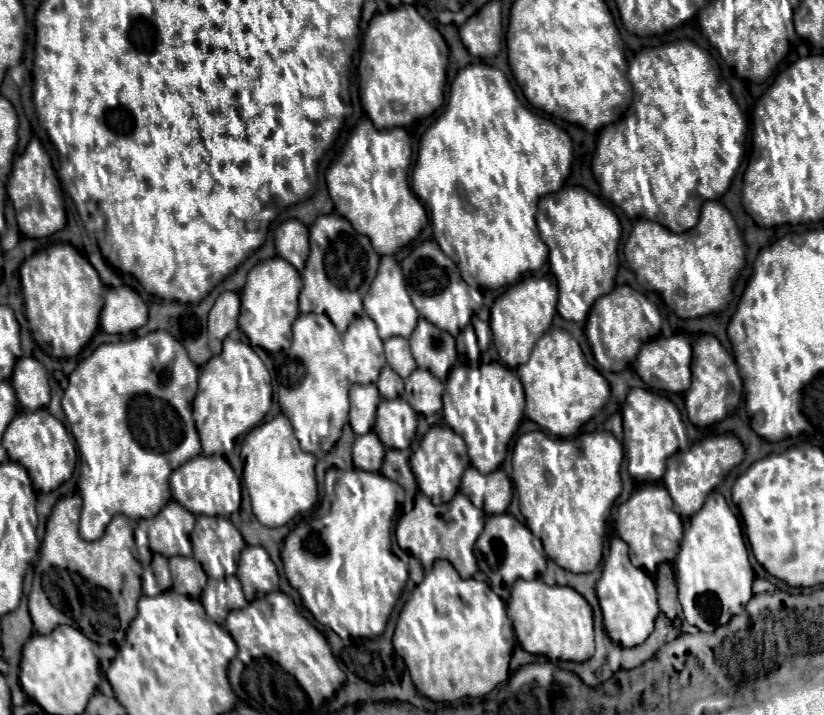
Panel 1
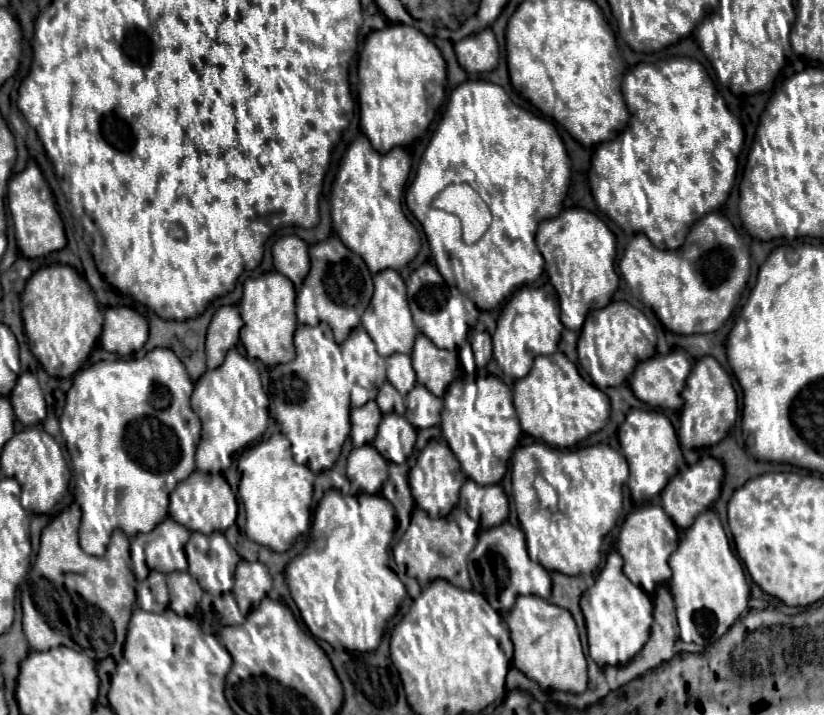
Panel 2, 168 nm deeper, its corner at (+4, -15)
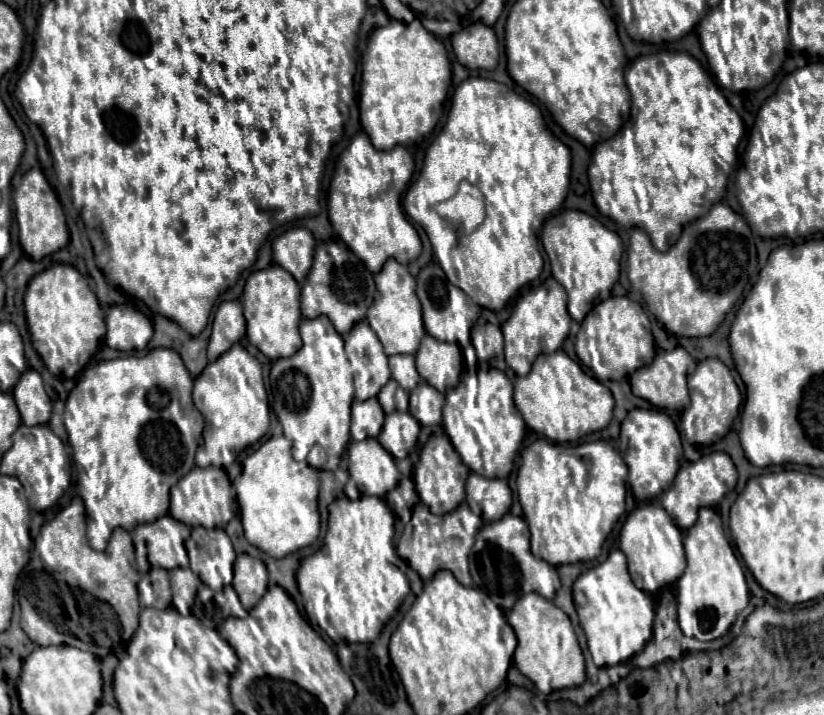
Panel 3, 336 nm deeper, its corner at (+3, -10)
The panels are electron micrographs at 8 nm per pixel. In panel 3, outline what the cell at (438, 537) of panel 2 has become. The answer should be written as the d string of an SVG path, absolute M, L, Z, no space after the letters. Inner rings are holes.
M419 502L413 508L413 516L403 530L403 536L396 546L396 551L403 560L409 562L409 566L423 580L429 580L437 570L451 570L453 576L463 586L471 586L473 580L469 574L469 553L482 524L481 517L472 512L466 503L461 504L447 516L437 518L435 514L429 512L425 504Z

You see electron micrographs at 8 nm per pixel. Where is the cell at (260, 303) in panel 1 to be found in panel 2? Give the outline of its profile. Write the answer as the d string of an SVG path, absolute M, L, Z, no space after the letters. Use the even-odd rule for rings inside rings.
M278 271L264 273L256 279L246 279L244 295L242 295L242 301L238 303L238 309L244 319L240 341L246 347L248 357L260 359L268 367L288 363L296 357L294 339L292 339L296 331L294 301L296 301L296 291L292 287L292 281L280 275Z

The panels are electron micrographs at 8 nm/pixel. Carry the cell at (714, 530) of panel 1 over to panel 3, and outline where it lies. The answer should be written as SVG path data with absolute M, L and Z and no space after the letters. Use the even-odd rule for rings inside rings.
M701 508L697 524L691 526L683 538L687 568L677 580L677 608L679 626L685 636L697 640L715 640L723 636L735 622L737 614L749 602L749 588L743 568L725 538L719 514L713 508Z

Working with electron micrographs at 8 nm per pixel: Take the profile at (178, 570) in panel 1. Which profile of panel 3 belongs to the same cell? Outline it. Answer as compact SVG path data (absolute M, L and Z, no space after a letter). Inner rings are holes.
M177 568L169 572L171 578L171 592L173 592L173 606L179 610L179 614L189 616L191 604L195 602L197 590L201 586L201 580L197 574L193 574L189 568Z

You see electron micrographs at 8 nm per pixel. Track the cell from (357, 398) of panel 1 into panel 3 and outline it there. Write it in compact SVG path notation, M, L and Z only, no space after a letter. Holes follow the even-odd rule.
M369 398L365 402L353 402L351 408L351 438L365 440L375 438L383 426L383 408L377 398Z

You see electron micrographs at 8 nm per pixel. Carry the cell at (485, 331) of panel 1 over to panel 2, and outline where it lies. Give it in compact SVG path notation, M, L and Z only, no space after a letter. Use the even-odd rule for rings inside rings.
M484 331L484 333L474 333L472 339L466 341L466 345L472 343L472 351L474 351L474 357L476 357L476 367L482 369L486 367L486 363L492 359L492 339L490 335Z

